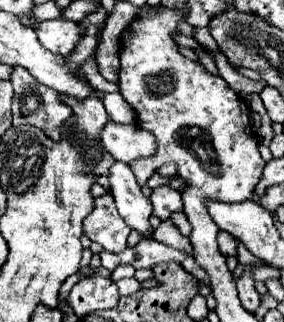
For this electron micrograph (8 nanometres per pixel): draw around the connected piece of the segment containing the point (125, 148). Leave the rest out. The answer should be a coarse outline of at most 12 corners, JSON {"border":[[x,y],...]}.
{"border":[[108,122],[102,146],[120,162],[156,154],[152,132]]}

